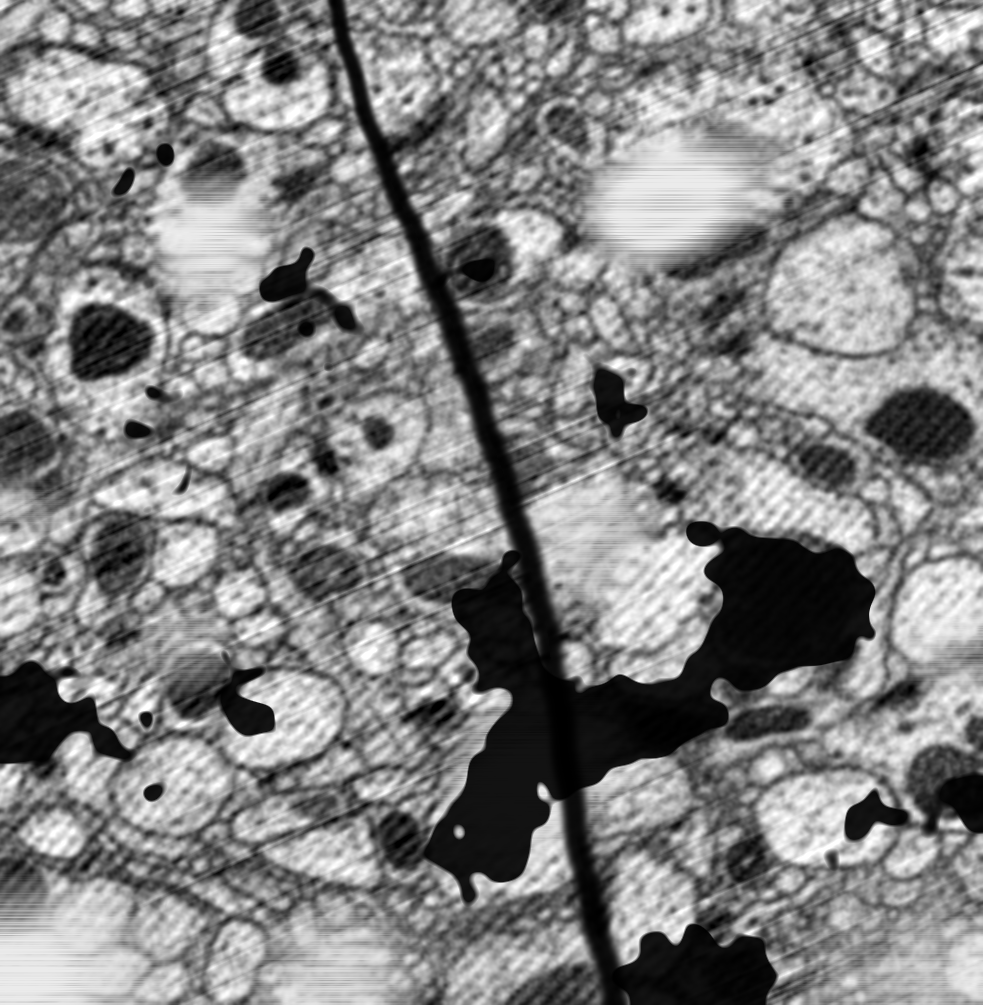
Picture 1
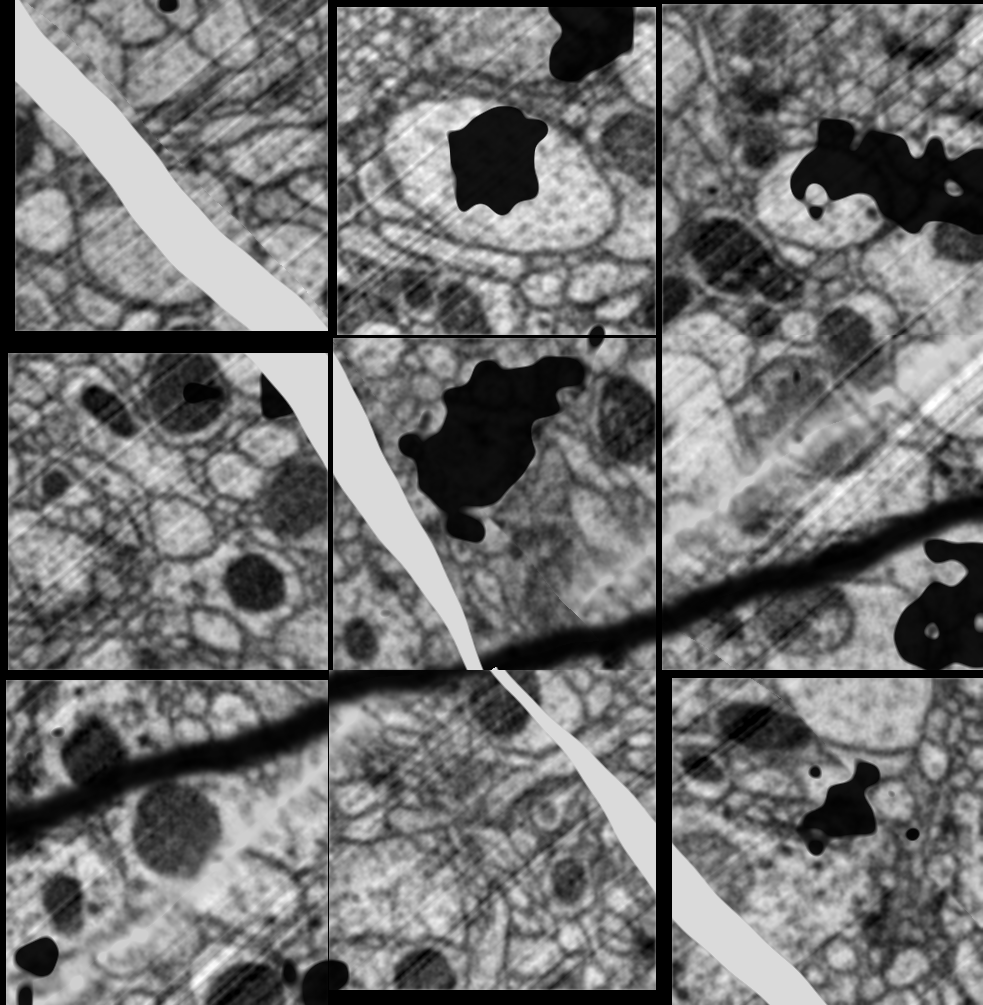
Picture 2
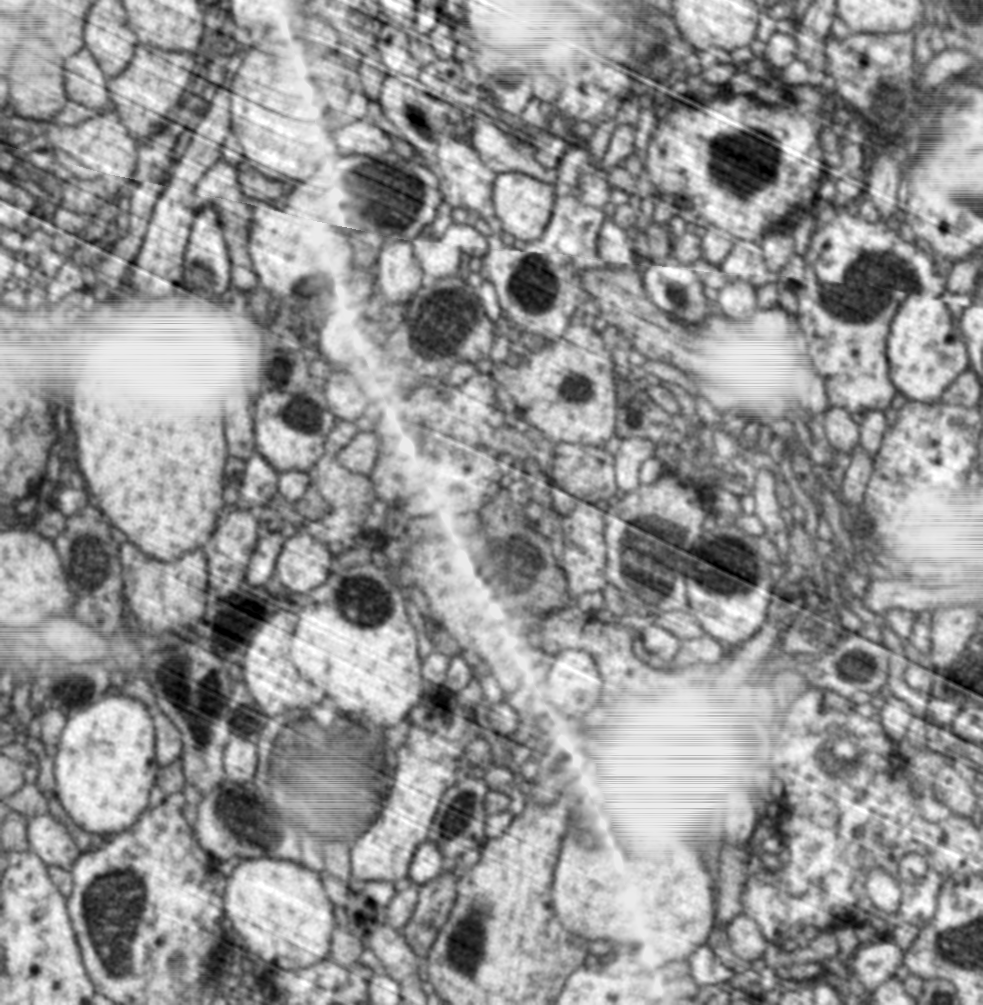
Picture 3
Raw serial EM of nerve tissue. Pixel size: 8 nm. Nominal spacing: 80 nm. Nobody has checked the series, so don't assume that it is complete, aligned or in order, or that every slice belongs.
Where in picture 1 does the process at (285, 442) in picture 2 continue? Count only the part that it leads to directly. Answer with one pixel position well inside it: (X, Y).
(256, 630)

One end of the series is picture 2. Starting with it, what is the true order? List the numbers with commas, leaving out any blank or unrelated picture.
2, 3, 1

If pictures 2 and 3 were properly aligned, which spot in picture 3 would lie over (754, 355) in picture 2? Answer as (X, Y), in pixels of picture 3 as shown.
(277, 715)

